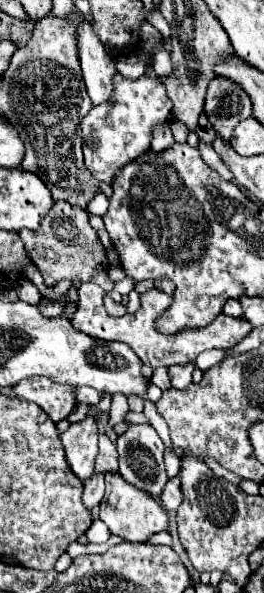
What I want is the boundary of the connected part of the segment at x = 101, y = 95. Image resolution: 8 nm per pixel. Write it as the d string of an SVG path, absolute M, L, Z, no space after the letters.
M82 20L78 28L78 50L84 82L88 88L88 96L92 98L92 104L98 106L110 102L114 92L116 64L106 54L102 42L98 42L98 36L90 30L90 24L86 20Z

